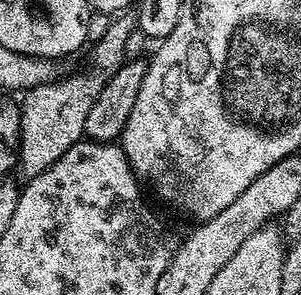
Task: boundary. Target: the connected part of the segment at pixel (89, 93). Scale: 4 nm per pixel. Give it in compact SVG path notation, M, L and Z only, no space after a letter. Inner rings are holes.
M111 19L108 30L101 39L97 39L90 46L91 65L95 70L91 77L63 77L56 76L54 81L46 81L37 87L26 90L22 94L19 111L19 155L17 158L17 173L20 178L30 179L41 175L69 147L73 147L85 137L85 119L89 115L89 107L93 107L93 99L105 87L105 83L123 66L125 60L125 43L129 35L137 28L136 22Z

